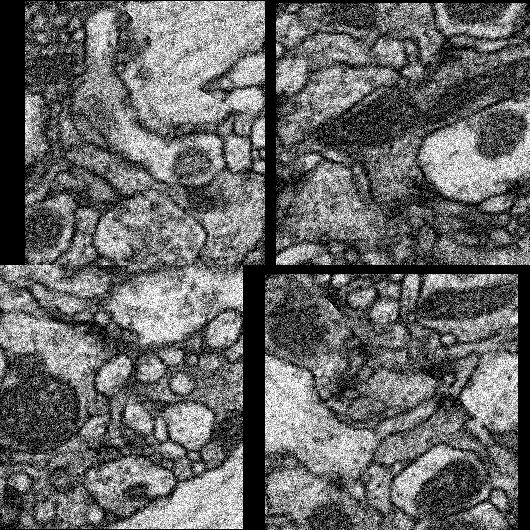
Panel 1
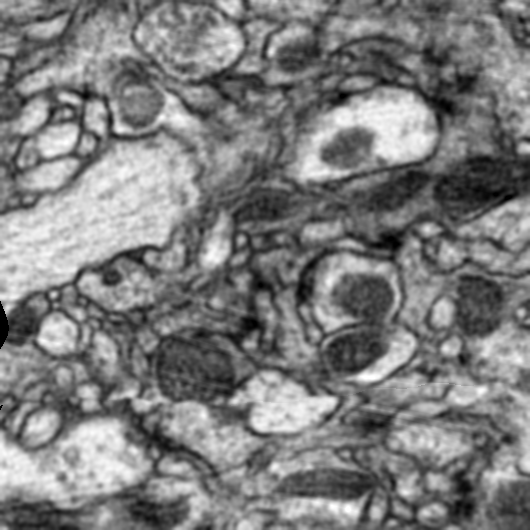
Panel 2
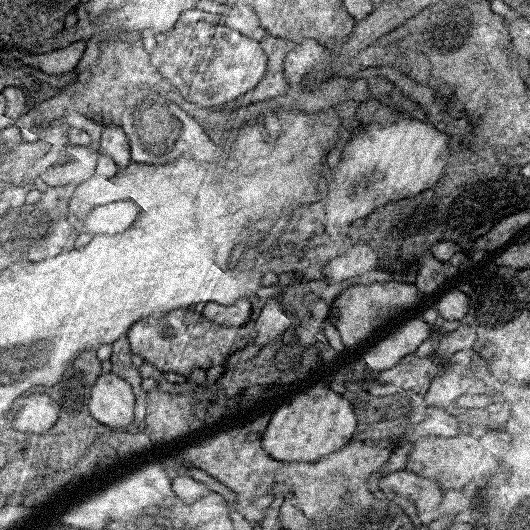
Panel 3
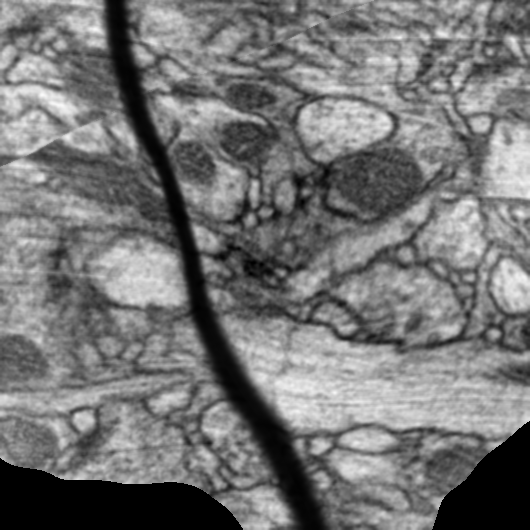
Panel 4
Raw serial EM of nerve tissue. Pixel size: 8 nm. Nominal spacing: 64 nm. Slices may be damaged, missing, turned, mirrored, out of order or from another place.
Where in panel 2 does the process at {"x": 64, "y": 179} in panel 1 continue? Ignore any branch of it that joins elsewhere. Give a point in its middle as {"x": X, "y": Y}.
{"x": 257, "y": 98}

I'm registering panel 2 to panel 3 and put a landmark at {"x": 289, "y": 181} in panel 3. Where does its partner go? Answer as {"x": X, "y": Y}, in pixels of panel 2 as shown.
{"x": 264, "y": 144}

